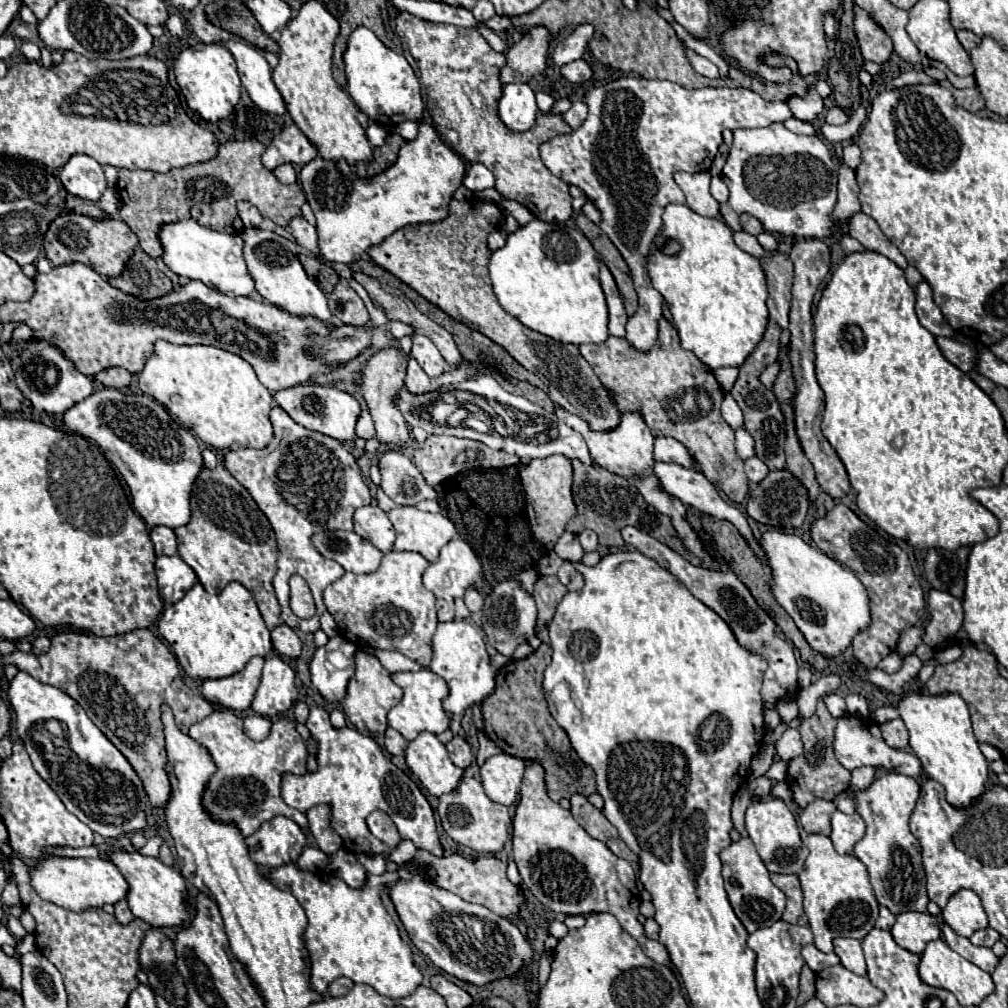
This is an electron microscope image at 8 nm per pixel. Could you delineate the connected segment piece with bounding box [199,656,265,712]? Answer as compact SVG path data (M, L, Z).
M255 656L247 662L245 670L241 670L233 676L227 676L227 678L203 680L199 684L199 690L213 704L219 704L233 712L245 712L247 708L251 708L251 702L255 698L255 690L261 680L263 662L265 662L265 658Z

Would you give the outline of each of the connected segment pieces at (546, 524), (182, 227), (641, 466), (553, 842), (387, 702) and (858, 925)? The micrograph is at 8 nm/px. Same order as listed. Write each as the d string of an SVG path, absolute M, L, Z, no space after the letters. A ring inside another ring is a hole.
M555 454L545 460L533 460L521 470L521 484L527 496L527 516L533 530L533 536L545 544L547 548L553 548L555 542L565 532L565 524L575 516L575 504L571 496L571 482L573 482L573 470L569 458Z
M195 218L163 224L157 232L163 246L163 262L177 276L199 280L209 288L215 288L227 296L251 296L255 282L247 270L243 258L243 238L239 234L223 234L201 226Z
M560 406L556 407L556 416L563 420L567 426L571 426L573 430L581 432L587 446L589 446L589 452L591 452L591 458L607 468L609 472L615 472L615 474L621 474L623 478L627 478L629 482L633 482L633 486L637 486L637 490L641 492L641 496L645 498L647 504L651 504L653 508L661 510L663 514L669 514L669 518L673 518L673 524L677 526L677 534L681 534L681 540L685 542L687 550L693 550L693 554L697 558L703 560L703 566L707 568L713 568L717 570L719 564L711 558L711 554L705 550L705 546L701 546L701 538L697 538L697 532L693 530L689 518L687 518L687 506L677 502L677 498L669 498L669 494L661 494L661 490L657 490L657 482L653 482L653 474L649 474L649 466L653 466L653 440L655 436L651 434L649 426L645 424L643 416L633 410L633 412L625 412L623 418L621 418L621 426L617 426L617 430L611 430L611 432L593 432L589 430L587 422L583 422L579 416L568 413Z
M529 762L525 766L525 776L521 782L521 800L517 804L517 812L513 818L513 860L519 868L519 874L523 878L523 886L549 910L561 912L565 916L587 916L593 912L609 912L617 918L617 922L623 926L625 932L637 940L641 950L653 958L655 962L669 964L669 954L665 946L657 940L649 940L643 932L643 924L637 920L639 914L639 888L637 888L637 876L631 864L619 856L615 856L609 846L601 840L591 838L571 816L569 810L563 810L557 802L553 802L547 796L545 788L545 772L539 762Z
M357 650L355 652L355 676L351 678L347 686L347 696L341 702L341 708L347 716L347 720L359 730L359 732L371 732L371 734L383 734L387 728L387 712L401 700L403 690L391 680L391 674L381 666L377 656Z
M809 834L805 838L805 846L809 848L809 858L805 860L805 868L799 872L805 896L805 914L809 918L809 928L815 936L815 946L821 952L831 954L833 940L837 936L857 940L867 936L867 932L877 922L879 904L869 884L867 866L861 860L857 860L855 856L837 854L831 844L831 838L823 834Z

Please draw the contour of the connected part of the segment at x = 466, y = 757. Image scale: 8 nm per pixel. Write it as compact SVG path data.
M455 736L455 738L447 744L447 752L449 752L451 762L453 762L455 766L463 768L463 770L467 770L467 768L471 766L471 762L475 760L475 756L473 756L471 746L467 744L467 740L463 740L463 738L459 738L459 736Z

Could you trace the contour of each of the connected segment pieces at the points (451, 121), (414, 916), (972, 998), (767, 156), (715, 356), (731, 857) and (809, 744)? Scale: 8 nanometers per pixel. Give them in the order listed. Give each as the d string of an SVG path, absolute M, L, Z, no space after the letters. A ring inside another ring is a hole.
M399 12L395 34L401 36L417 62L419 82L427 94L427 108L441 138L447 142L447 132L457 132L459 144L455 144L455 152L467 162L483 162L493 172L495 188L503 198L527 204L527 210L543 222L569 220L573 214L569 184L549 174L539 158L541 142L547 142L553 134L567 134L571 130L563 118L539 112L535 126L527 132L513 132L501 122L497 102L503 88L499 70L505 64L505 56L495 52L477 28L435 24L409 12Z
M423 876L397 880L389 888L389 898L395 904L411 942L441 970L467 980L475 986L485 986L503 976L515 976L533 958L529 940L519 928L479 904L469 904L457 894L439 888Z
M941 938L929 942L927 948L925 948L925 952L921 954L919 976L929 986L935 986L935 988L943 988L943 990L953 992L961 1006L979 1006L995 990L993 980L991 980L991 976L987 972L983 972L975 964L971 964L969 960L965 960L963 956L959 956L957 952L953 952L947 946L947 942L941 940Z
M775 122L767 128L733 130L729 160L723 168L723 180L729 188L727 204L737 214L753 214L761 220L767 232L789 238L827 238L831 236L831 210L837 202L837 164L831 158L827 144L819 136L799 136Z
M669 204L663 228L649 254L649 276L671 310L681 346L711 370L741 366L767 326L767 286L759 260L733 242L733 230L719 218L695 214L685 204Z
M741 838L739 842L733 842L725 850L721 850L721 862L723 862L723 880L725 880L725 890L729 896L729 902L741 920L741 924L747 928L749 934L753 934L759 928L771 926L773 922L781 920L781 914L785 910L785 894L773 886L769 880L769 870L761 862L759 854L755 852L755 846L751 838Z
M823 700L817 702L817 712L803 720L799 732L801 732L801 740L803 740L803 754L793 758L787 766L787 782L789 788L793 792L793 802L799 808L805 808L809 802L813 802L815 798L823 798L823 800L833 800L837 794L841 794L851 780L851 772L845 770L833 754L833 732L835 732L837 720L829 714L827 706Z

